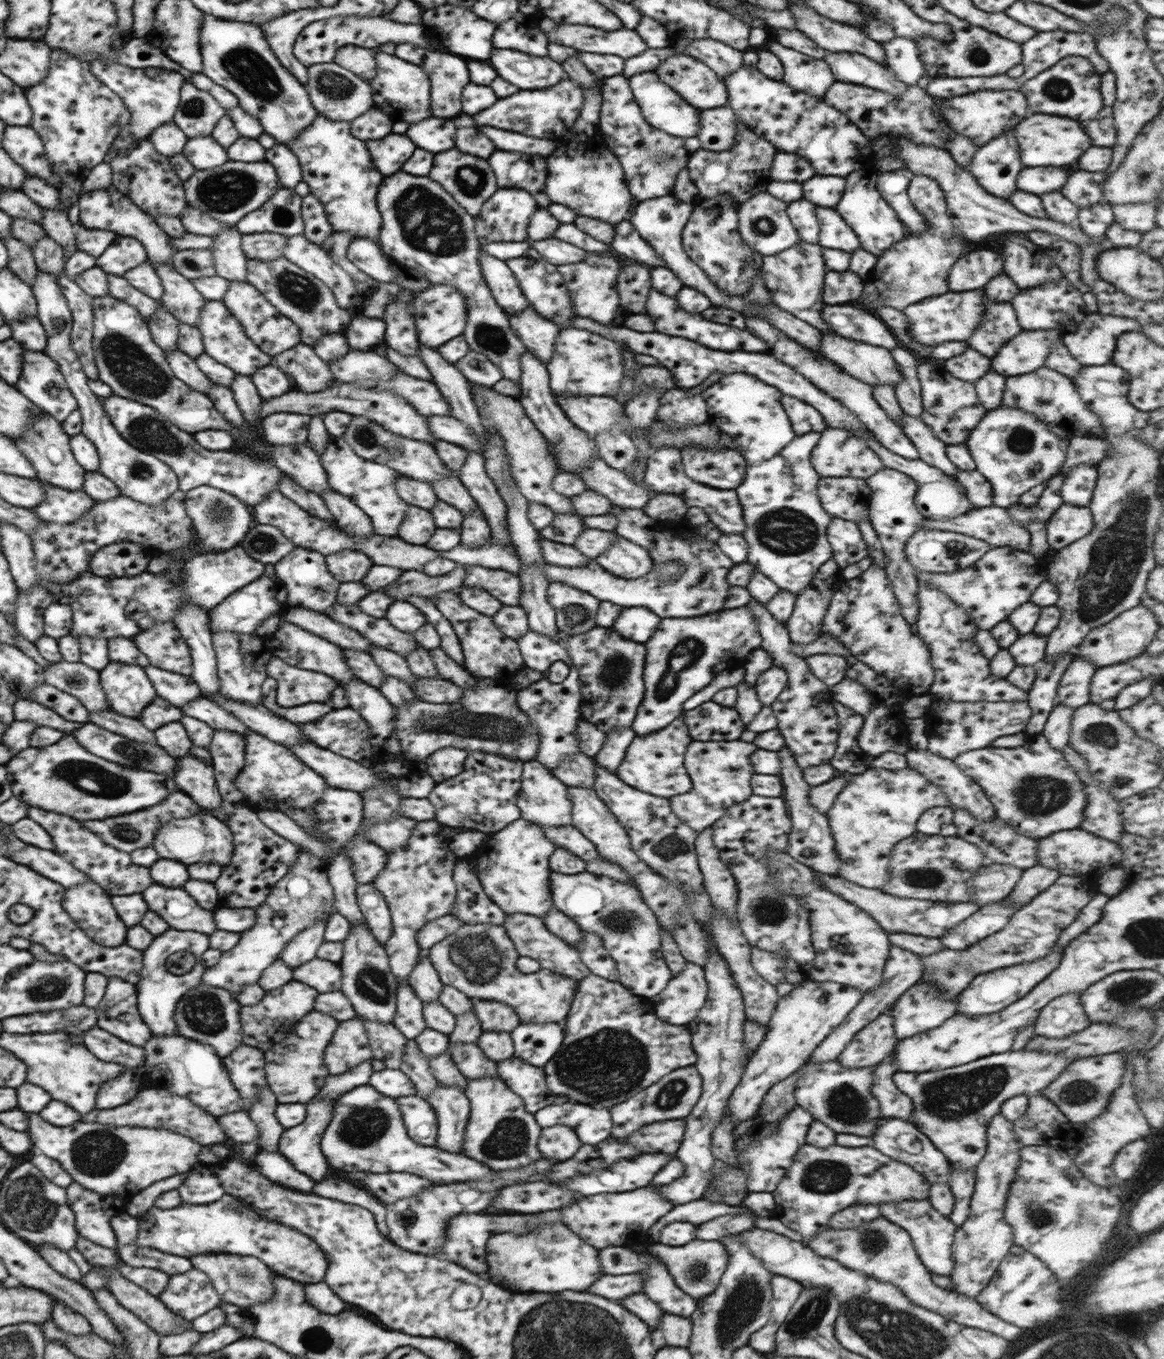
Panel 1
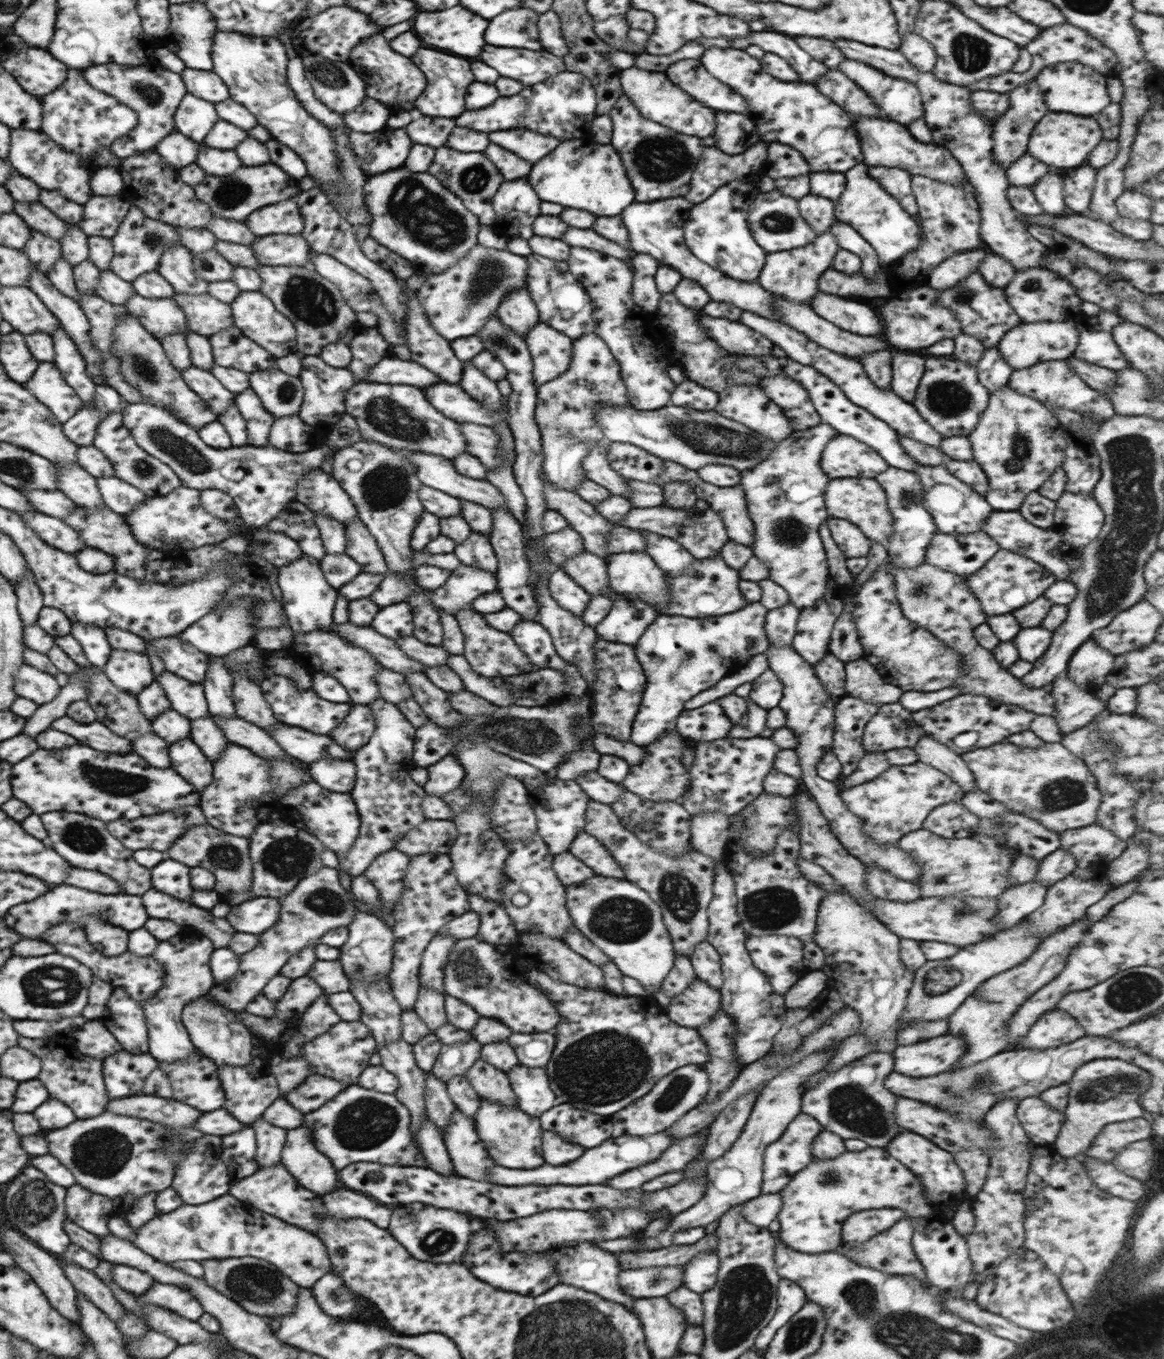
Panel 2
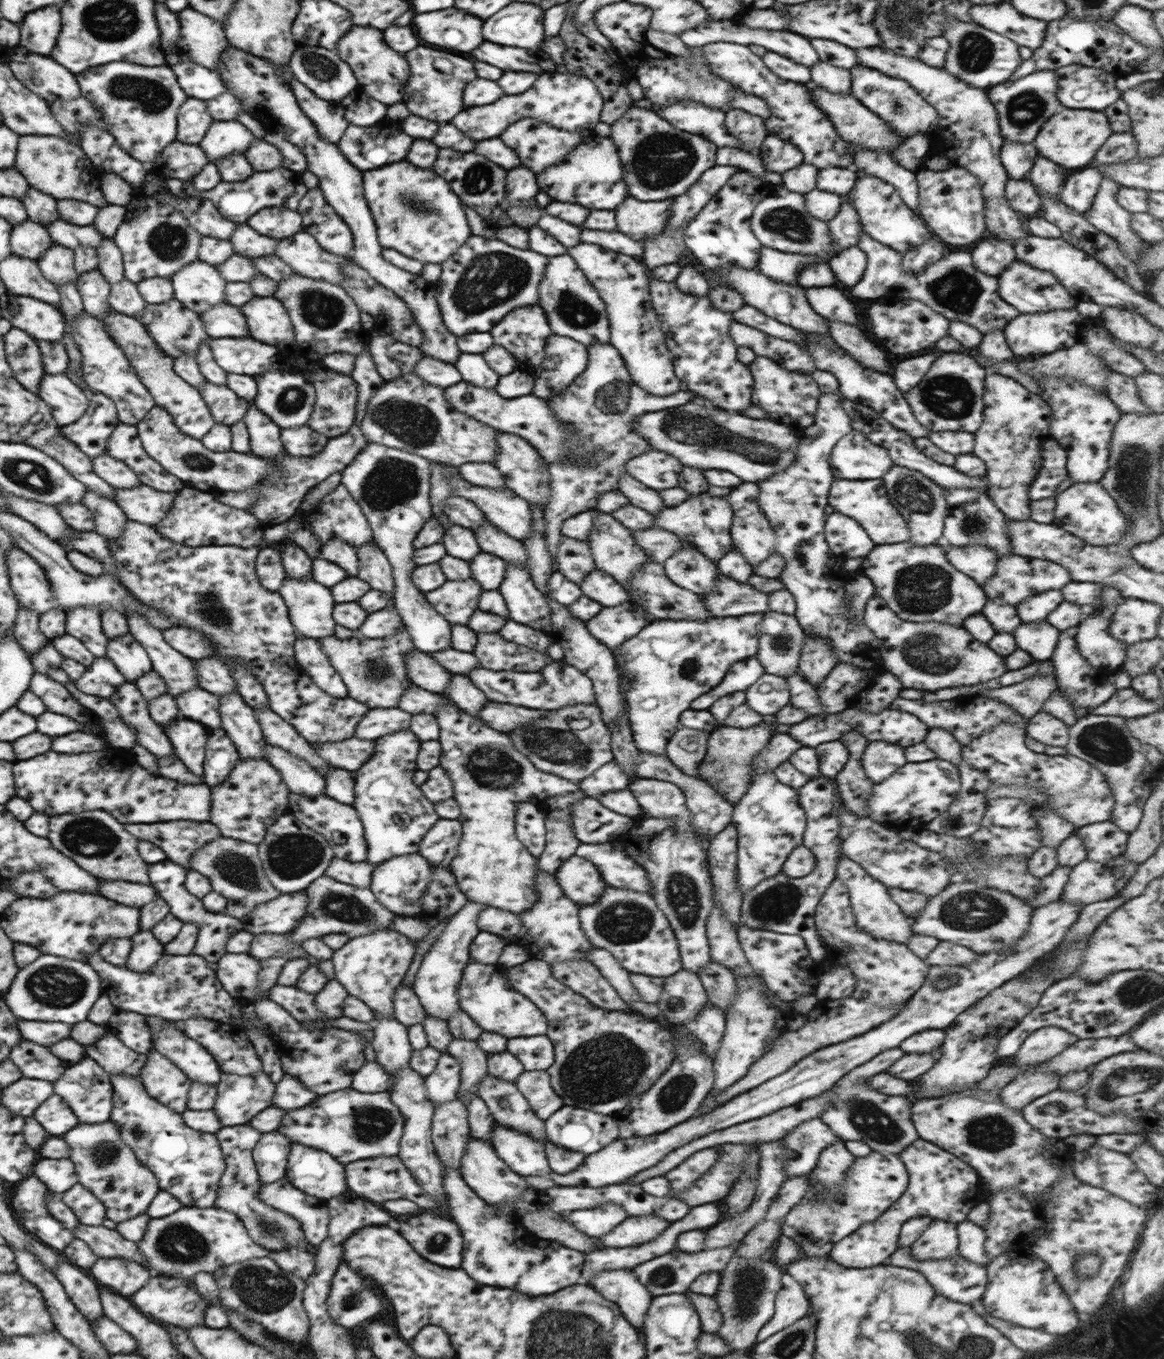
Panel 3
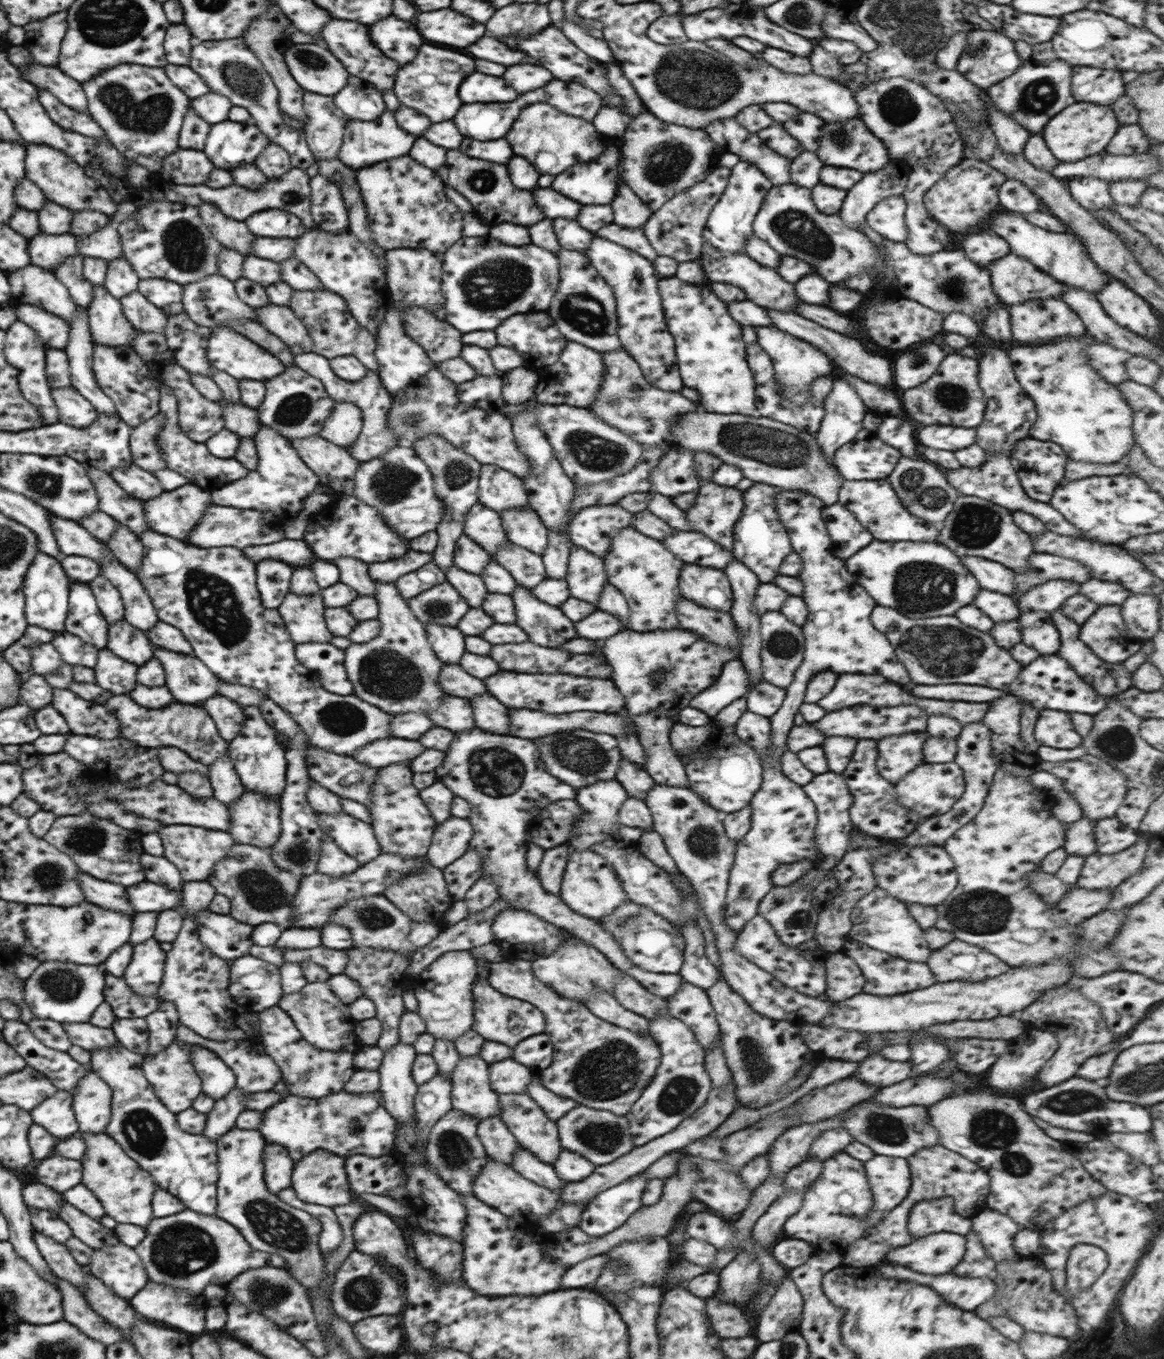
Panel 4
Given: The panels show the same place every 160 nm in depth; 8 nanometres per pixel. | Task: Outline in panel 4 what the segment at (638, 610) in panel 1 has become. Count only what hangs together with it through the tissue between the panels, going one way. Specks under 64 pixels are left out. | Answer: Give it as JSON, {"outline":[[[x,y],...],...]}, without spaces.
{"outline":[[[596,609],[590,616],[574,623],[579,637],[590,640],[606,640],[624,629],[616,616]]]}

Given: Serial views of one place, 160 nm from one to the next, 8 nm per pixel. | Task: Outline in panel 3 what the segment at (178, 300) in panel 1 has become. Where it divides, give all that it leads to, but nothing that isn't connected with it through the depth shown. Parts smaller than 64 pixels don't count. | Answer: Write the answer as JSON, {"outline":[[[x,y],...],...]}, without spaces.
{"outline":[[[221,302],[205,310],[199,317],[210,338],[251,337],[241,307]]]}

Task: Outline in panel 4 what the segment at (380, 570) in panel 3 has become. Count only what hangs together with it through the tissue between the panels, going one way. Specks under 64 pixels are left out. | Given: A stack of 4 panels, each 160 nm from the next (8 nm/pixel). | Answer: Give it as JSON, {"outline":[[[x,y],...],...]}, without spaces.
{"outline":[[[373,581],[379,604],[378,621],[381,630],[376,639],[364,644],[351,644],[346,648],[344,667],[354,695],[363,702],[376,706],[386,713],[424,713],[440,706],[448,693],[438,685],[438,675],[444,663],[436,657],[428,643],[425,626],[416,619],[412,609],[394,583]]]}

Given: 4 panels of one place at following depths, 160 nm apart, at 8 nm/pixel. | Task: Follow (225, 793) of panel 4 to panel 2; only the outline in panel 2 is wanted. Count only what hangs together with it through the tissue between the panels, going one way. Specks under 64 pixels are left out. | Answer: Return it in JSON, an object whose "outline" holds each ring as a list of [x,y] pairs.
{"outline":[[[210,716],[191,720],[189,736],[212,763],[222,758],[225,746],[230,743]]]}

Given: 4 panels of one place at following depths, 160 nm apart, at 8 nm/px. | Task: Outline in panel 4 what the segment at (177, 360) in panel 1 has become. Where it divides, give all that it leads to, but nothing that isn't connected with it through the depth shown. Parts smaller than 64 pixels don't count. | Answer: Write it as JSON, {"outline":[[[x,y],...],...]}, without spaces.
{"outline":[[[222,398],[219,400],[226,429],[235,432],[240,438],[253,438],[262,424],[256,409],[244,403],[231,403]]]}

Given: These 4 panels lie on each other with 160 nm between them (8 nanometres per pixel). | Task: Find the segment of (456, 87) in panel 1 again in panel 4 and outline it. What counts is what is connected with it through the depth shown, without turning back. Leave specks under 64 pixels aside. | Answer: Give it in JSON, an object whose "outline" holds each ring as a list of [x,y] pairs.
{"outline":[[[424,44],[420,46],[416,58],[404,68],[400,68],[393,91],[404,106],[418,110],[420,114],[428,116],[432,122],[444,122],[444,120],[452,120],[452,116],[456,116],[458,108],[462,106],[458,98],[458,86],[472,72],[474,72],[472,58]]]}

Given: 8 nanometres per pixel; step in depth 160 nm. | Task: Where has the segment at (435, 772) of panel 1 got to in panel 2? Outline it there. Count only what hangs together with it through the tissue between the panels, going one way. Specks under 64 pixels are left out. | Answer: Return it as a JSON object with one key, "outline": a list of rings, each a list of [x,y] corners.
{"outline":[[[448,756],[437,764],[427,768],[429,777],[424,790],[430,795],[438,797],[452,789],[458,788],[465,778],[462,764],[458,764],[456,758]]]}

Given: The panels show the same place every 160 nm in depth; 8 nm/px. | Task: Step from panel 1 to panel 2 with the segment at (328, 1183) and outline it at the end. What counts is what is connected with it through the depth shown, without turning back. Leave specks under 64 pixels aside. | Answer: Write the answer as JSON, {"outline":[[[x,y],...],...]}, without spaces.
{"outline":[[[340,1186],[320,1197],[328,1215],[335,1216],[335,1220],[361,1218],[370,1220],[380,1228],[389,1227],[391,1207],[384,1208],[372,1202],[372,1198],[367,1195]]]}

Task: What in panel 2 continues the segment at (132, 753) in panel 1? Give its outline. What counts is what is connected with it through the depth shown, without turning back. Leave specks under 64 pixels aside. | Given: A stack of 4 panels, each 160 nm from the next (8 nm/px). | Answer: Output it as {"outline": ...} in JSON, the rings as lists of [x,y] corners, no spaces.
{"outline":[[[64,715],[64,718],[53,720],[49,728],[69,734],[83,745],[98,750],[98,752],[120,755],[133,753],[132,742],[112,732],[104,723],[98,721],[82,724]]]}

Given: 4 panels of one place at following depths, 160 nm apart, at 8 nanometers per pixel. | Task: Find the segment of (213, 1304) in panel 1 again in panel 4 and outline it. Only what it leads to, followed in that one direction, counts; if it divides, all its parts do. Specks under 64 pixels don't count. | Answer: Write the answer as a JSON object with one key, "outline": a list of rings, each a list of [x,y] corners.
{"outline":[[[148,1281],[146,1286],[128,1300],[135,1312],[145,1320],[154,1322],[170,1329],[192,1333],[195,1337],[205,1332],[205,1312],[208,1307],[206,1298],[195,1295],[186,1289],[174,1288],[167,1284]]]}

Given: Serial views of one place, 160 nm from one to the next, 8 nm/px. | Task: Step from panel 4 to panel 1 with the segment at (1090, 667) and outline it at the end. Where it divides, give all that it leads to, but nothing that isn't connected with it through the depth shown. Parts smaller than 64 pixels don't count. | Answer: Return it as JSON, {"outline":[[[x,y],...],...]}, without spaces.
{"outline":[[[1056,704],[1048,715],[1041,734],[1047,738],[1048,744],[1056,751],[1062,752],[1063,748],[1069,744],[1074,709],[1063,704]]]}

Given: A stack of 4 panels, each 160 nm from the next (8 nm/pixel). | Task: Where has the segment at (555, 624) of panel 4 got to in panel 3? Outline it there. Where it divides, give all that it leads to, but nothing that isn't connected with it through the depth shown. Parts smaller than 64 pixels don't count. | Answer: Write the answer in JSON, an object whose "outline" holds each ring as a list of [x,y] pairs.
{"outline":[[[508,563],[505,579],[497,588],[503,596],[511,620],[550,634],[552,614],[546,597],[536,588],[531,574],[520,565]]]}

